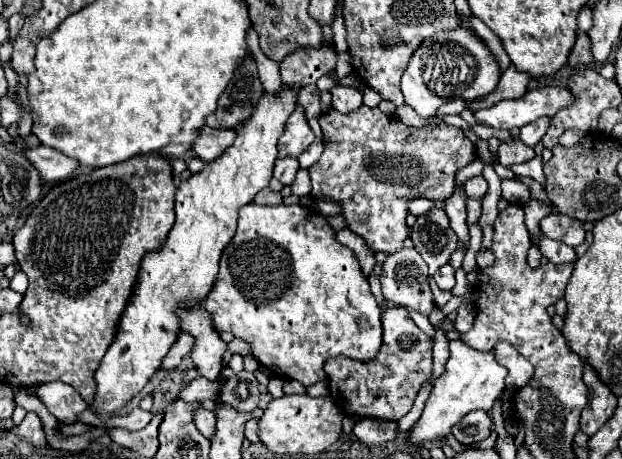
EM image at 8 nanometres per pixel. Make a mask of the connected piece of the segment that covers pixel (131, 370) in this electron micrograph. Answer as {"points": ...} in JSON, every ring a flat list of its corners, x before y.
{"points":[[284,83,280,93,264,93,252,115,234,127,236,139,232,147,218,159,206,163,202,171,182,179,176,191,176,223,168,241,160,251,144,257,136,291,120,319,116,339,96,371,98,389,96,401,92,403,94,409,112,413,140,393,180,333,176,309,196,307,208,295,216,279,220,253,236,233,238,209,252,203,254,195,268,187,272,179,272,165,278,157,276,141,284,131,286,119,296,109,296,95,298,93]]}

